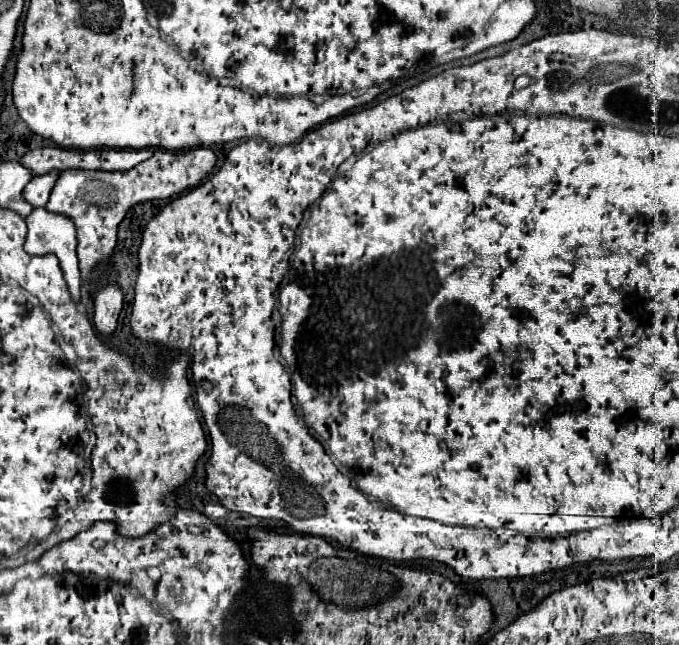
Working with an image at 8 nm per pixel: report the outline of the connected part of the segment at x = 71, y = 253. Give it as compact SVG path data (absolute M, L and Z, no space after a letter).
M35 208L33 214L29 214L29 218L25 218L27 222L27 240L25 240L25 252L29 254L55 254L59 258L61 270L65 274L69 292L73 296L75 302L79 302L79 286L81 286L81 276L79 276L79 262L77 262L77 254L75 254L75 246L77 246L77 230L75 226L69 222L69 218L65 218L63 214L49 214L45 208Z

